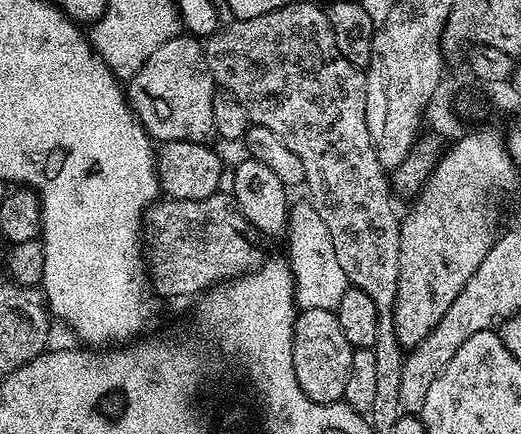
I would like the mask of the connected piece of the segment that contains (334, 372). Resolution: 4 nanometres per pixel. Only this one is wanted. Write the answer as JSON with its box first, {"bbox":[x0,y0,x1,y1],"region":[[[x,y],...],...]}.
{"bbox":[293,310,353,403],"region":[[[300,310],[293,325],[293,373],[305,397],[318,403],[340,402],[349,377],[349,365],[353,365],[353,348],[345,341],[341,321],[337,321],[334,311]]]}

